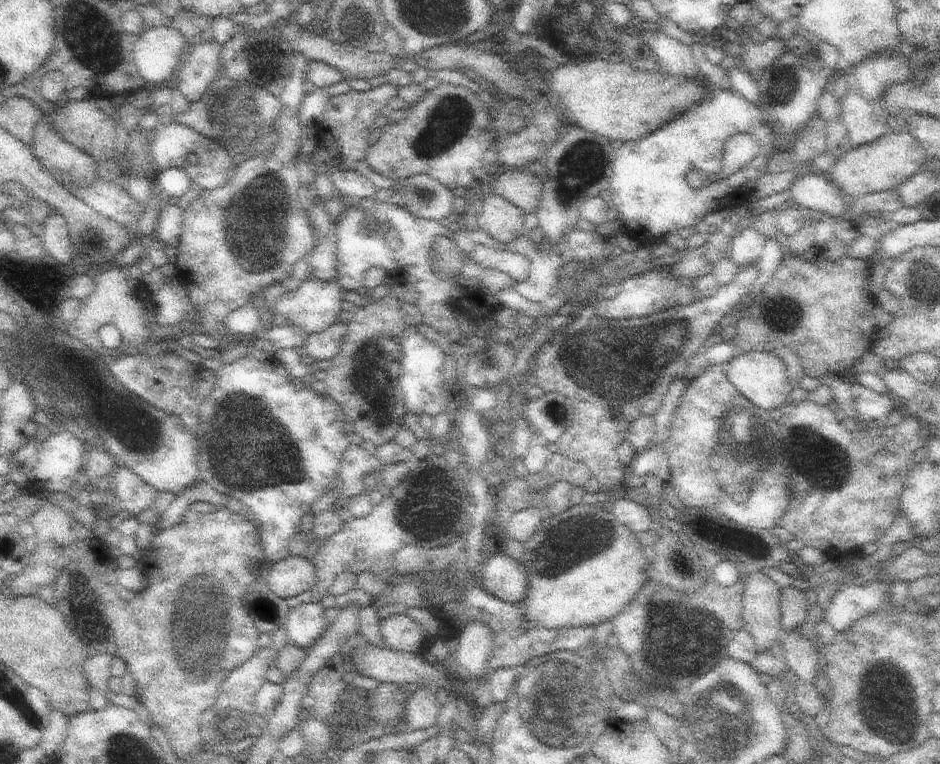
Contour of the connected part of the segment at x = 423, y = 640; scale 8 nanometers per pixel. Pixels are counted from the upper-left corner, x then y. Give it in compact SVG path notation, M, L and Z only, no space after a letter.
M407 614L405 616L389 616L387 620L379 618L379 634L383 636L385 644L391 650L399 650L399 652L409 652L415 656L423 656L425 660L429 660L431 664L433 660L433 642L439 640L441 636L433 636L429 634L419 622L411 620Z

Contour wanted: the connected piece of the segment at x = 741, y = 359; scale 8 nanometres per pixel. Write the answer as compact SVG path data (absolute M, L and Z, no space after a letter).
M747 352L747 354L737 354L727 366L725 366L727 378L729 382L739 390L739 394L743 394L749 402L753 402L755 406L759 406L761 410L769 412L773 408L783 408L789 400L789 394L793 390L789 374L787 374L787 366L783 364L783 360L771 352Z

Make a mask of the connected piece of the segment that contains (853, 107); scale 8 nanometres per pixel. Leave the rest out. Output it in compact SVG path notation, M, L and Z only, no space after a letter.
M847 92L843 96L841 120L847 128L849 140L855 144L855 148L871 144L891 130L887 124L887 118L881 118L873 110L869 100L859 96L859 92Z

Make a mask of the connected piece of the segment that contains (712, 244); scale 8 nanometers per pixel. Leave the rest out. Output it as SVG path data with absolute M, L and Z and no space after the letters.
M715 232L707 238L707 242L701 248L687 248L681 254L681 260L673 268L673 274L683 282L691 282L697 280L701 276L711 274L713 266L719 260L725 260L731 256L731 234L727 232Z

